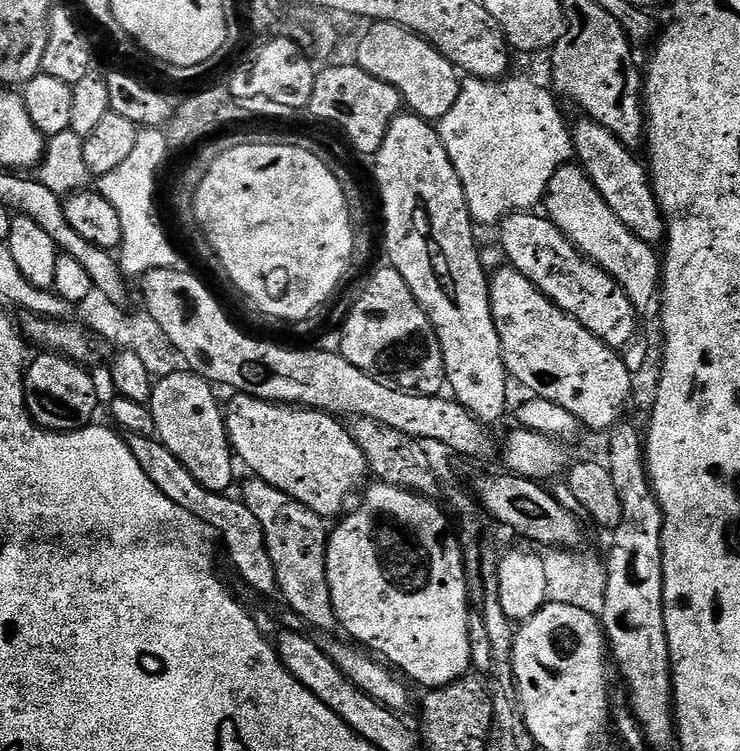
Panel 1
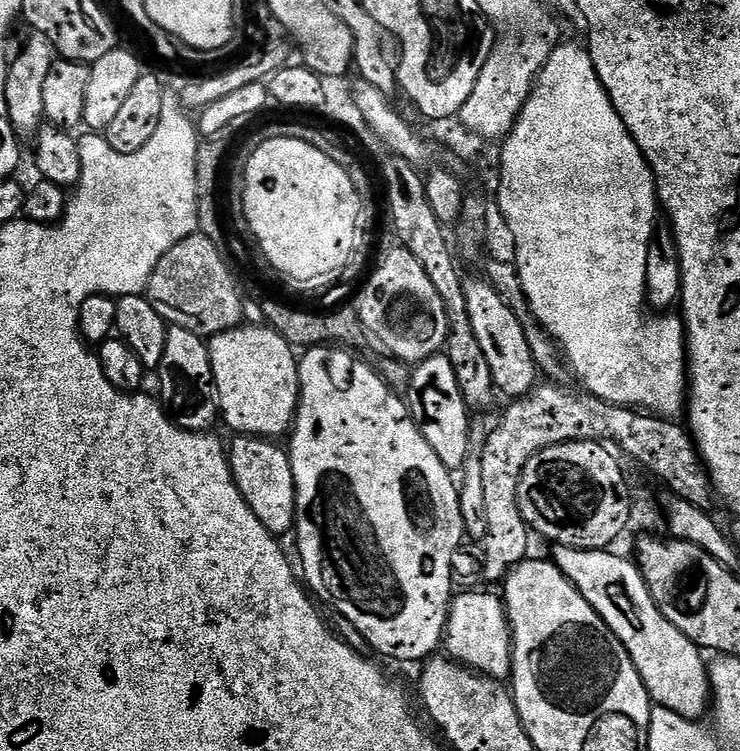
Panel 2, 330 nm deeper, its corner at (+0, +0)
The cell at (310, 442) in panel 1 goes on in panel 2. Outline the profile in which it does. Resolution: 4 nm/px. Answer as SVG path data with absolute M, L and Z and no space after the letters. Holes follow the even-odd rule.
M248 324L219 332L207 341L212 373L216 383L216 397L220 403L219 415L236 434L280 438L293 427L296 408L300 404L300 366L297 353L282 334L271 326Z

